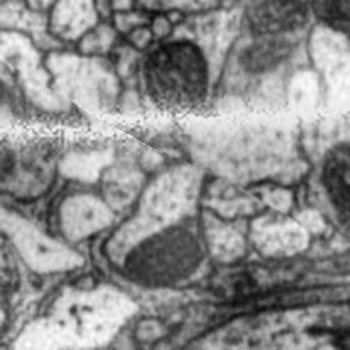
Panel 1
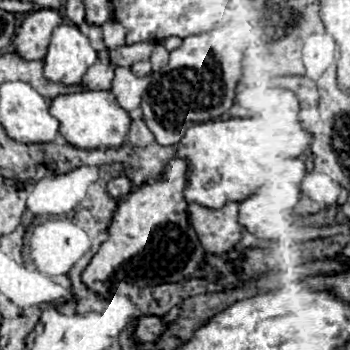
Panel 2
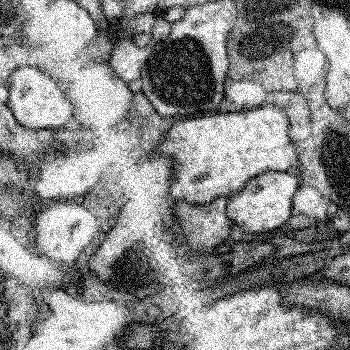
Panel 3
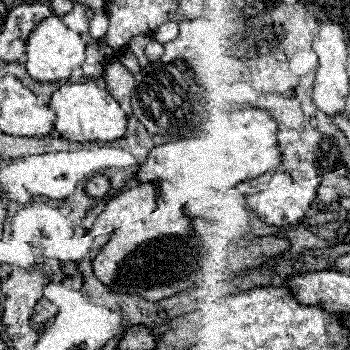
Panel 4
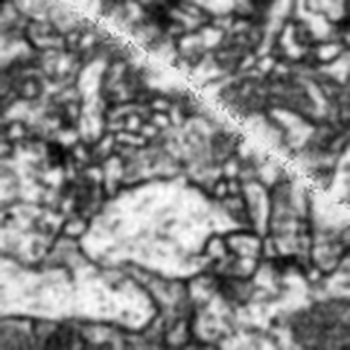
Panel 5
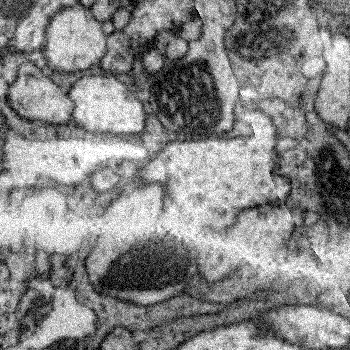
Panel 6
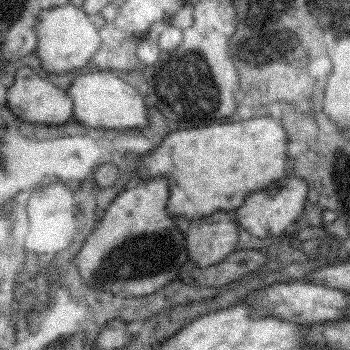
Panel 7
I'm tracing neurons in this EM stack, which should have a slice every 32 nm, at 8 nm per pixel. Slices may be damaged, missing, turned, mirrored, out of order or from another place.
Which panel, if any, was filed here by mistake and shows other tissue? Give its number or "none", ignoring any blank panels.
5

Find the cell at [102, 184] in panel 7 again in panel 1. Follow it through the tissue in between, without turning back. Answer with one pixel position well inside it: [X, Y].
[153, 158]

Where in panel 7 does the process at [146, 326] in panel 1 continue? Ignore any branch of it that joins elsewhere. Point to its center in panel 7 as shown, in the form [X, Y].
[115, 335]

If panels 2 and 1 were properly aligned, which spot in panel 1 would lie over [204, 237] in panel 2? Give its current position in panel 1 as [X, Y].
[211, 248]

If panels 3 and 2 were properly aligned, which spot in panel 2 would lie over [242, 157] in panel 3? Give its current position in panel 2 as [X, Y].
[257, 163]

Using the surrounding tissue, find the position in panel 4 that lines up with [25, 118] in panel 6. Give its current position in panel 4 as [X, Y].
[9, 133]

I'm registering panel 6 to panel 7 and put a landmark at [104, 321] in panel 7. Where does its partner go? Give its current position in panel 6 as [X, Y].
[106, 328]

